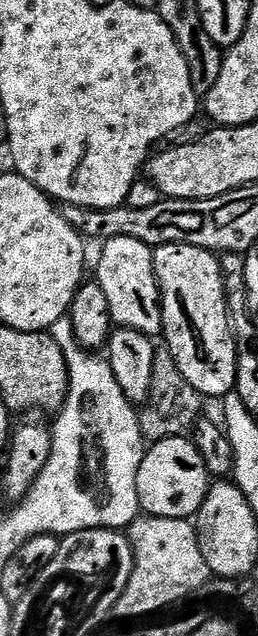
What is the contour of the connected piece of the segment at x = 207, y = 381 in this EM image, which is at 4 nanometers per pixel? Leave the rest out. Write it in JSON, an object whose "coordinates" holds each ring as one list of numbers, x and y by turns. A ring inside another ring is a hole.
{"coordinates":[[189,244,159,245,155,249,154,259,156,261,156,281,160,283,160,305,162,306,162,314,164,315,162,340,170,350,170,354,174,358,178,370,182,370,182,378,186,378,186,382,190,382,190,386,194,386,194,390,198,390,201,397,217,396,217,398,223,398,229,395,236,386,236,340,232,337,232,324,228,320,228,303,226,302,226,294,224,293,219,259,213,253,206,251,205,248,190,246]]}

